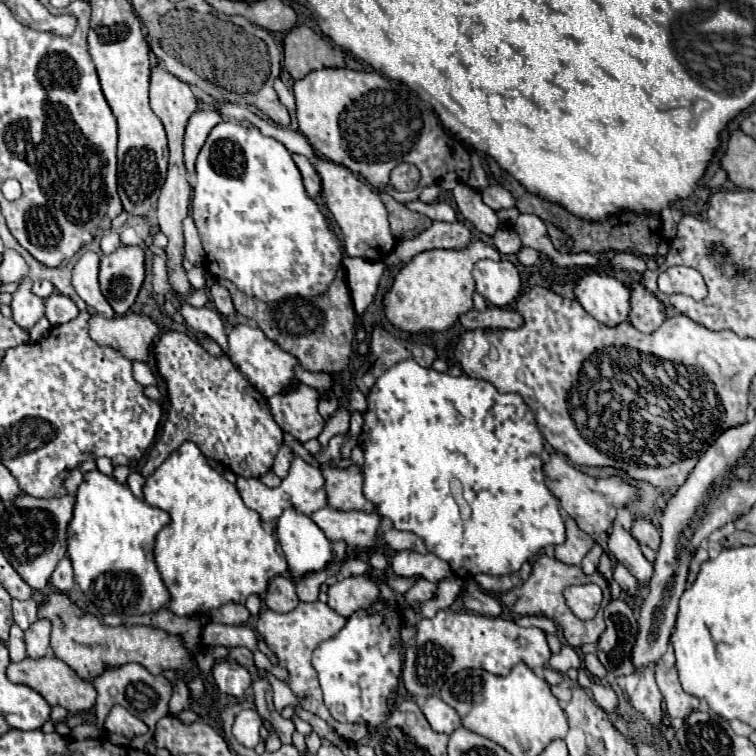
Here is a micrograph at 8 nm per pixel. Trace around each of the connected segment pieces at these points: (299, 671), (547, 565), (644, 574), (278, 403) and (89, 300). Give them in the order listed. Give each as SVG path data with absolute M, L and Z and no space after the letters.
M302 601L294 611L286 613L286 615L280 615L276 611L270 611L270 609L262 611L260 619L256 623L256 633L266 641L266 645L278 657L278 667L288 671L286 685L298 697L298 705L304 711L310 711L312 715L324 719L348 743L362 745L366 735L368 735L368 729L364 727L364 723L338 723L330 717L330 713L328 713L328 709L324 707L324 701L322 701L322 691L320 691L320 685L318 685L318 679L316 679L316 671L310 665L310 657L312 657L312 651L316 649L316 645L320 641L330 639L332 635L336 635L336 631L340 631L340 627L344 623L346 623L346 617L336 615L336 611L332 611L324 601L312 601L312 603Z
M540 555L536 559L536 563L532 565L532 573L528 577L528 581L522 587L514 587L508 593L504 593L500 597L500 601L514 613L518 615L544 615L548 619L552 619L564 633L564 639L568 645L572 647L580 647L584 643L596 643L604 631L604 619L602 619L602 609L600 609L600 619L592 619L592 621L582 621L578 619L570 607L566 605L564 599L564 589L568 585L584 585L584 583L596 583L602 591L604 591L604 601L602 601L602 609L610 603L610 589L608 589L608 581L604 579L604 575L600 575L598 571L592 575L586 575L578 565L566 565L562 561L558 561L556 557L548 557L548 555Z
M618 521L612 523L612 533L608 537L608 553L616 561L620 561L640 583L646 583L652 577L652 563L646 561L636 539Z
M301 384L296 393L276 394L268 399L268 403L280 429L292 433L304 443L312 437L318 437L324 427L324 419L318 413L319 399L318 391Z
M86 251L72 269L72 285L76 293L86 301L86 305L94 307L106 319L112 319L116 313L112 311L98 287L98 263L100 257L92 251Z

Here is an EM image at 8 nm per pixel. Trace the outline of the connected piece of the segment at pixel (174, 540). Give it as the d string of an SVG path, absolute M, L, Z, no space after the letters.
M188 441L188 443L184 443L180 449L176 449L176 451L146 479L146 485L144 485L144 499L146 499L152 507L158 507L158 509L162 509L162 511L166 511L166 513L170 515L170 525L166 525L166 527L158 533L158 537L156 537L156 543L154 543L154 561L156 561L156 565L158 565L158 571L160 571L160 575L162 575L162 581L164 581L168 593L170 593L168 609L170 609L172 613L176 613L176 615L194 615L194 613L208 613L208 611L212 611L212 609L220 609L220 607L226 605L226 603L246 603L246 599L248 599L250 595L262 595L262 593L266 591L266 587L268 587L268 581L270 581L272 577L276 577L276 575L272 575L272 573L274 573L274 563L276 563L276 561L274 561L274 559L276 559L274 553L278 551L278 541L276 541L276 537L274 537L272 533L268 533L268 531L262 527L260 517L256 515L256 511L252 511L252 509L248 509L248 507L244 505L244 501L242 501L240 493L236 491L236 487L234 487L232 483L228 483L218 471L214 471L214 469L206 463L204 455L200 453L200 449L198 449L192 441Z

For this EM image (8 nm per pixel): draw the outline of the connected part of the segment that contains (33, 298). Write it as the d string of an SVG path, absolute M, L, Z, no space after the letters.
M28 277L18 281L18 291L12 295L12 319L24 327L32 329L32 325L44 315L44 299L32 293L32 281Z

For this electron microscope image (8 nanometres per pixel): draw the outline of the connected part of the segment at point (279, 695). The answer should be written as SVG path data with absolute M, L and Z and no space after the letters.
M262 671L262 677L268 679L268 683L274 687L276 709L284 709L286 705L296 705L296 697L290 693L290 689L286 685L282 685L282 681L278 677L274 677L270 671Z

